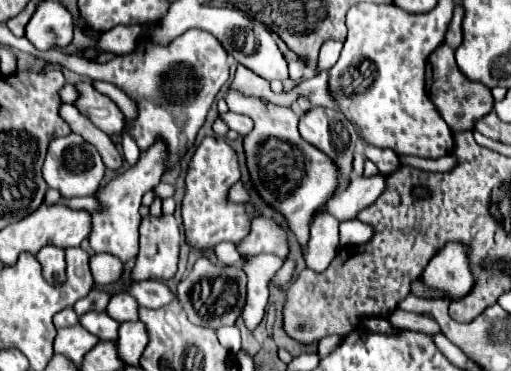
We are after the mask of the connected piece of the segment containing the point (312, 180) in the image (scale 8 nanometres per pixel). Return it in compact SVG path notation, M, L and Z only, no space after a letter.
M228 90L226 104L232 112L250 116L254 122L254 130L244 136L244 152L246 164L254 182L256 192L270 208L280 212L286 218L290 232L296 234L297 241L304 247L309 238L309 224L316 208L320 208L326 200L330 200L336 190L336 166L310 146L298 134L298 116L284 106L270 104L262 98L242 96L240 92Z

